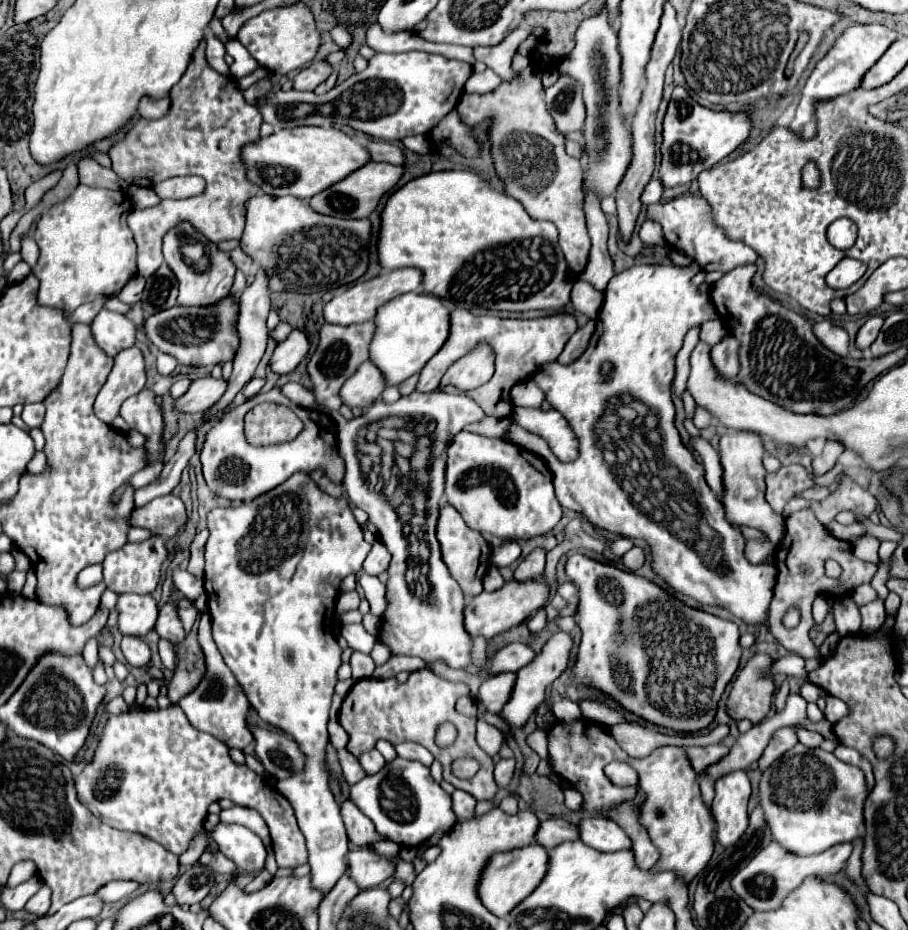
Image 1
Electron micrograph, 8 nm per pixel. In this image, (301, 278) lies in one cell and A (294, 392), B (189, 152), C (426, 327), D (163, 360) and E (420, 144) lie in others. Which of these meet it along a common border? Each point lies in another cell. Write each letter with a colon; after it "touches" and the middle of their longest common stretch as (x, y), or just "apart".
A: apart
B: touches (245, 213)
C: apart
D: apart
E: apart

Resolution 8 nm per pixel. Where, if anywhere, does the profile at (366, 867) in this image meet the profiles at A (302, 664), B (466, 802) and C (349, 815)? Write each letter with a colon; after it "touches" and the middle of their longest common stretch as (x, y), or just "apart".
A: touches (345, 860)
B: apart
C: touches (362, 846)

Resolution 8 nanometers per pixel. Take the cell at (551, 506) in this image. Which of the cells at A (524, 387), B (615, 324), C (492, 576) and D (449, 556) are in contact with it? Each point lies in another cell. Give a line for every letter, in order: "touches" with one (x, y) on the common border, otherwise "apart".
A: apart
B: touches (546, 465)
C: apart
D: touches (462, 518)

